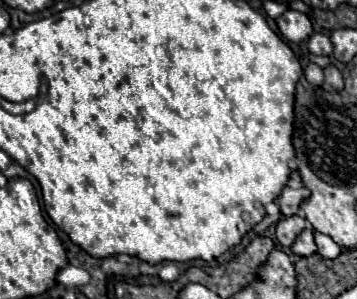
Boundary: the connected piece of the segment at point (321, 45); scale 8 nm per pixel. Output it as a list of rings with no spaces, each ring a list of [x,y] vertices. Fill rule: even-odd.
[[[312,34],[308,40],[308,50],[318,56],[332,56],[334,46],[330,44],[330,38],[326,34]]]

